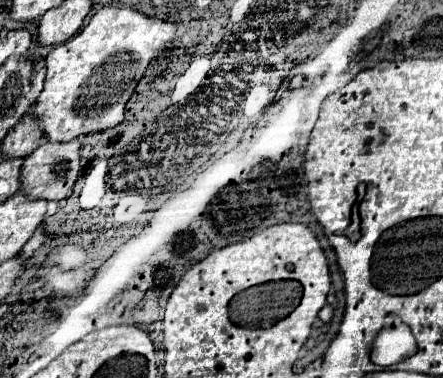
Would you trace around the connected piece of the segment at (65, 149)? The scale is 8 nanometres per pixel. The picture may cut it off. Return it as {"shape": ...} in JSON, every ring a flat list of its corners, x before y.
{"shape":[[79,139,67,141,67,143,43,143,39,145,33,155,29,155,23,161,23,179,21,187,33,197,43,197,43,199,63,199,63,189,73,189,77,177,79,177,79,149,81,143]]}

